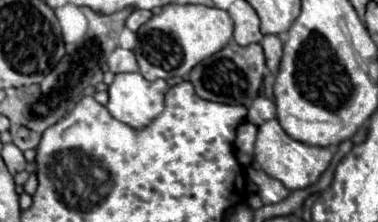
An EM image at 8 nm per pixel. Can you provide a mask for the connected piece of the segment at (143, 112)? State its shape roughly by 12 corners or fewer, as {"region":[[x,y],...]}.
{"region":[[116,74],[108,112],[144,128],[164,110],[164,80]]}

